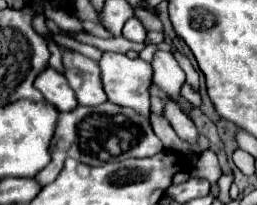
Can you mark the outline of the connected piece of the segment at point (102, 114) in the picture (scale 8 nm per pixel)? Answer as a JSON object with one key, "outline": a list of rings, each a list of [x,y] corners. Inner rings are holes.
{"outline":[[[104,102],[102,106],[94,106],[94,108],[78,106],[72,112],[60,114],[48,150],[52,156],[50,164],[34,176],[34,180],[40,186],[54,182],[54,178],[62,170],[66,158],[74,158],[88,166],[104,166],[108,162],[120,162],[126,158],[156,156],[158,152],[164,150],[164,146],[152,132],[150,120],[142,118],[140,114],[134,114],[134,110],[130,110],[130,108],[122,108],[122,106],[114,106],[112,102]]]}

